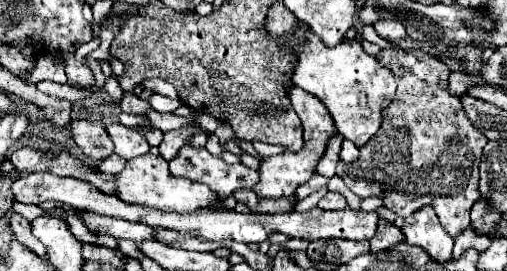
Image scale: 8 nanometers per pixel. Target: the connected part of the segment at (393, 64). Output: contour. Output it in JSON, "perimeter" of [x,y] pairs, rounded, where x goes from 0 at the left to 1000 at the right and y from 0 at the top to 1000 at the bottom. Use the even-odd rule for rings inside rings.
{"perimeter":[[[763,173],[751,181],[740,218],[775,262],[783,292],[783,351],[755,410],[755,454],[744,498],[708,550],[708,587],[696,594],[696,616],[732,631],[740,646],[740,661],[755,683],[755,742],[763,771],[803,801],[815,779],[846,756],[866,793],[866,815],[882,860],[897,875],[905,852],[913,852],[913,838],[925,830],[925,779],[945,734],[945,601],[961,506],[921,439],[909,365],[886,343],[890,262],[874,225],[822,173]]]}

